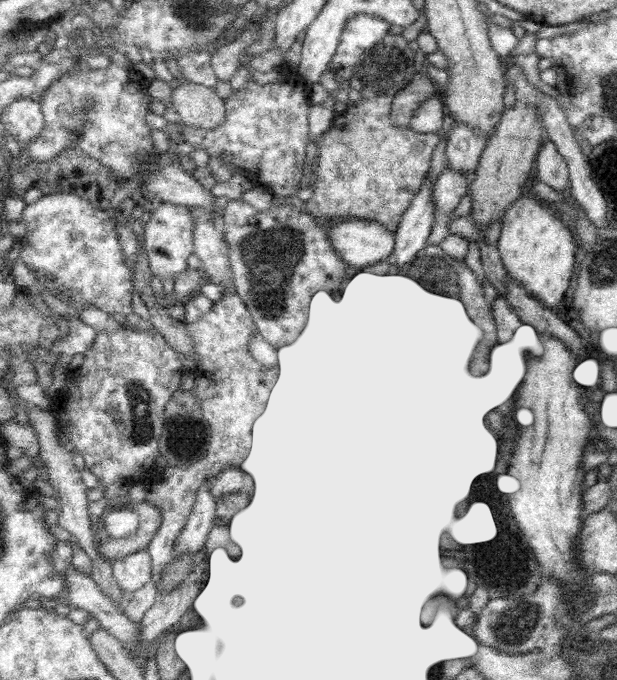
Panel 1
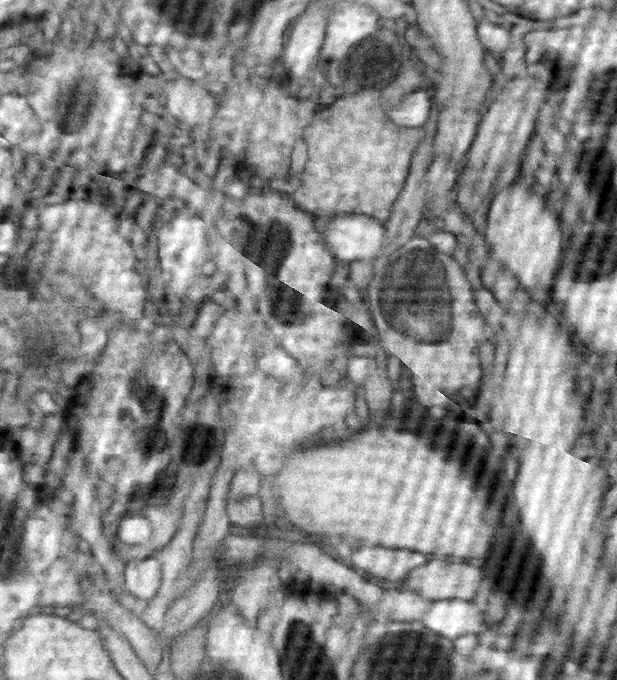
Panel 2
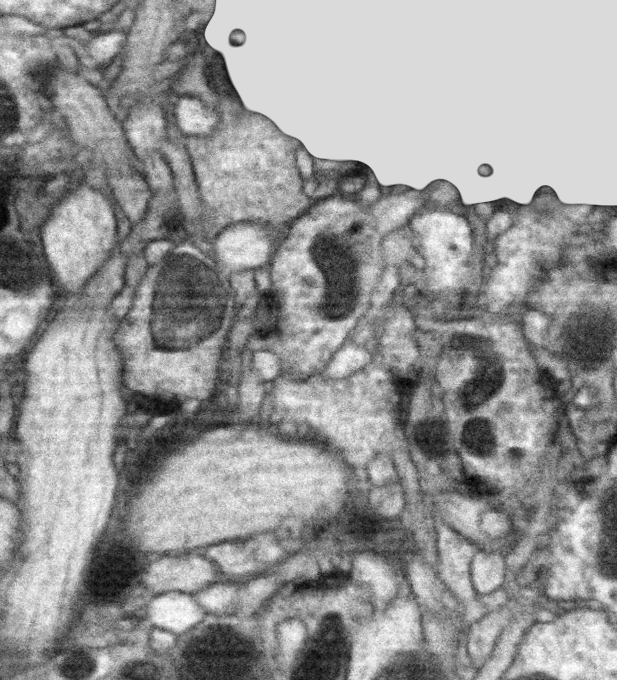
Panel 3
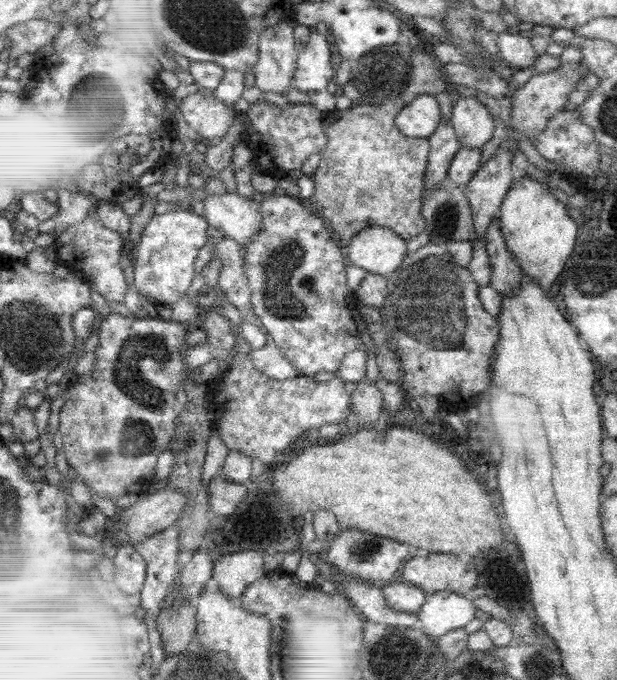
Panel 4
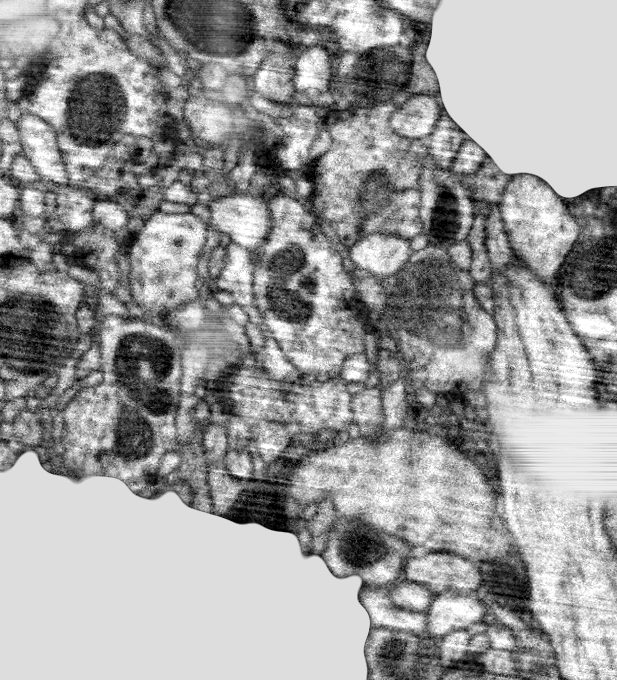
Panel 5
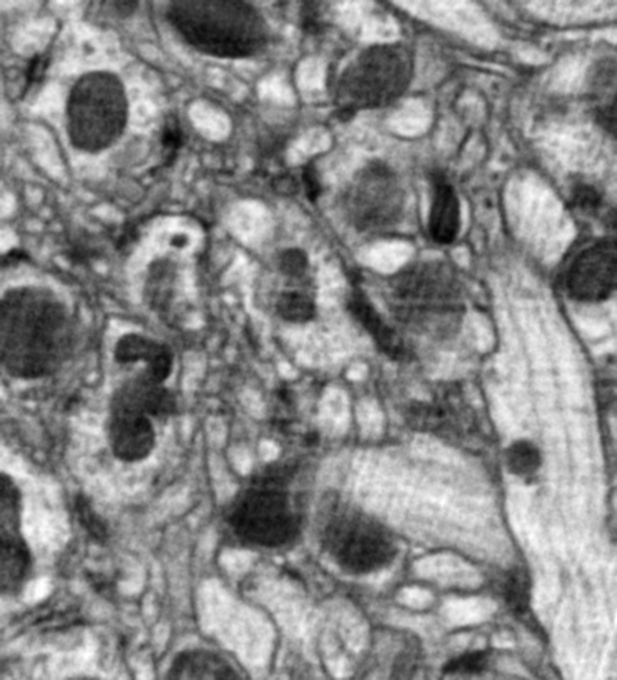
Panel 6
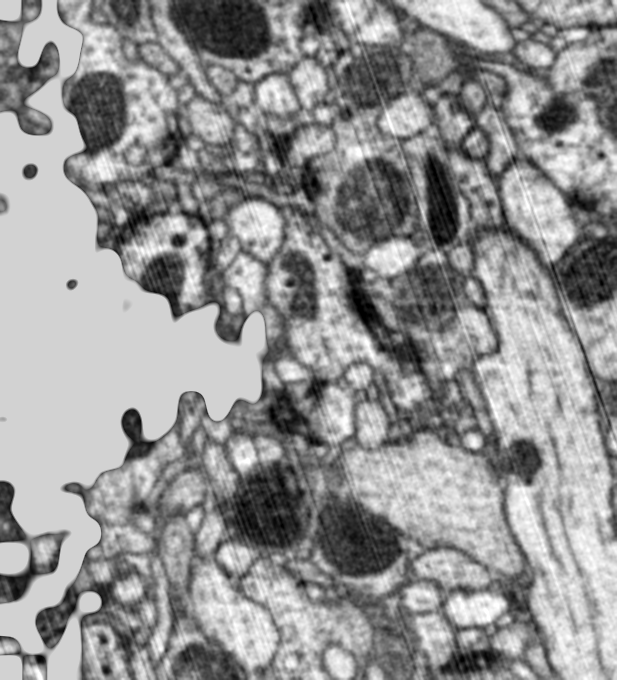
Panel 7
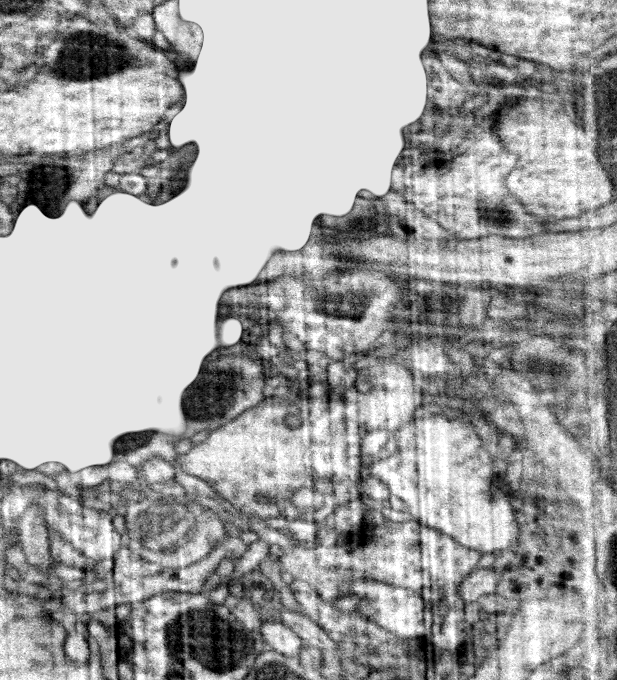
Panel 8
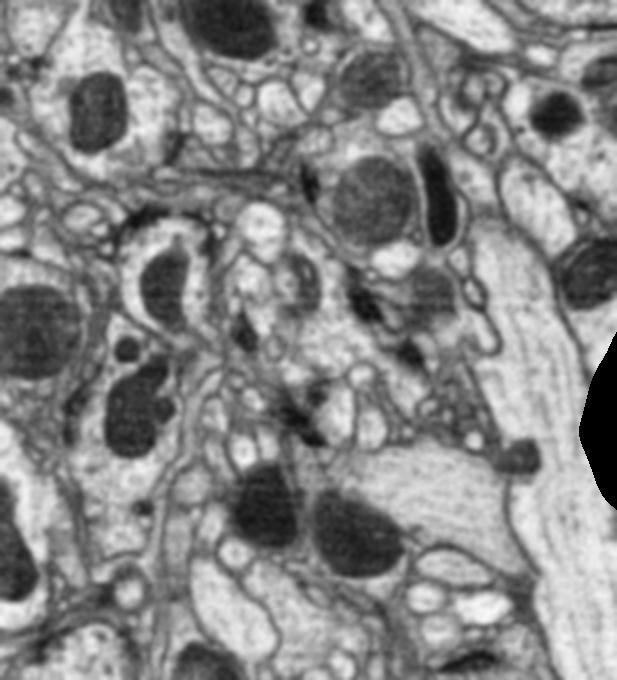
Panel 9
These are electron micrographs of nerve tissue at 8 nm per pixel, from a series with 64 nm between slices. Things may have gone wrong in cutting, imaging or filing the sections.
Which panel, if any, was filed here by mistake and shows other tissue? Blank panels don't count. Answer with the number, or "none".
8

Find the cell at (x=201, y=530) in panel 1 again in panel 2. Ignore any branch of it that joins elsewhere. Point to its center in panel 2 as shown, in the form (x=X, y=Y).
(x=218, y=526)

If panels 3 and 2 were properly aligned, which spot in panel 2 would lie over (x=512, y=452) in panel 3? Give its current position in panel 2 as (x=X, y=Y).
(x=117, y=458)

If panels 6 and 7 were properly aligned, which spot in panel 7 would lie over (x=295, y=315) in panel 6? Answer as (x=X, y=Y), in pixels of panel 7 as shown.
(x=295, y=315)

